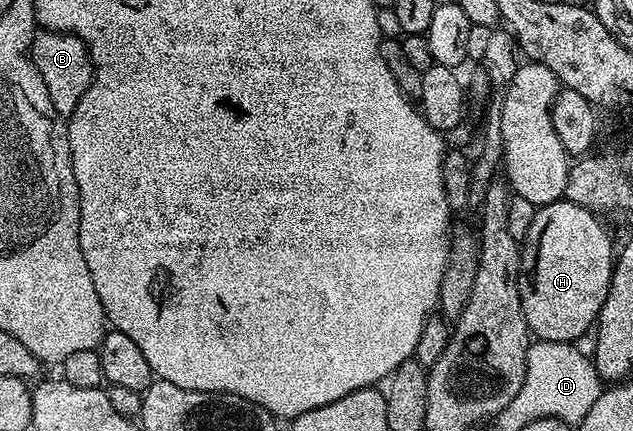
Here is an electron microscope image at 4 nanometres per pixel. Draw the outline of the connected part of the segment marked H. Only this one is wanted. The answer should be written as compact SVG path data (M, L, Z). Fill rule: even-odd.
M564 198L537 208L531 230L527 230L527 238L521 244L519 278L519 294L525 321L537 340L564 344L577 342L589 327L590 331L597 324L597 315L603 310L603 302L607 302L607 290L611 286L615 263L615 244L613 248L613 240L609 237L608 230L601 225L601 220L598 213L583 206L575 206L575 202Z

